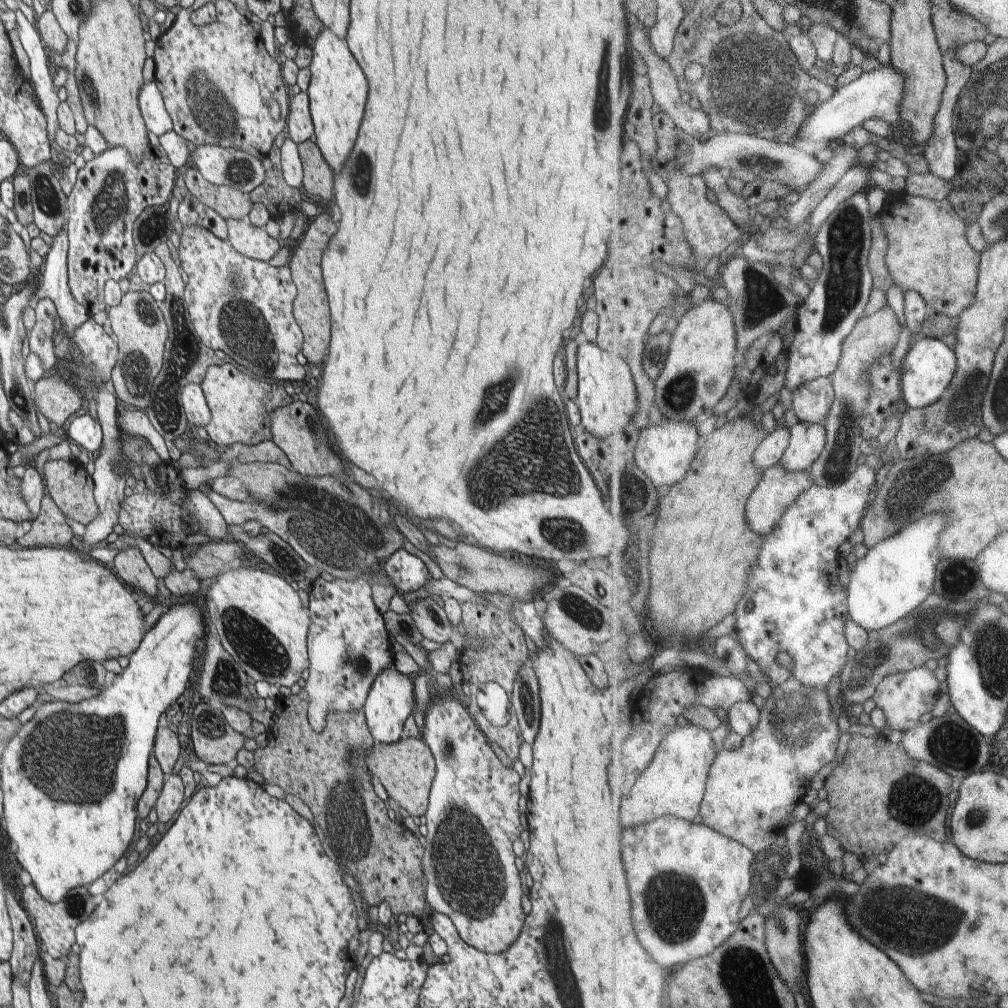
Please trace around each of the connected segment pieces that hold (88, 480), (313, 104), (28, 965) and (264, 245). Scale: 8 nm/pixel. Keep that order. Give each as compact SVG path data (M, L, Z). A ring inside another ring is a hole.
M75 459L46 461L43 479L47 493L69 520L88 526L100 514L94 498L94 480Z
M323 28L312 46L311 79L308 85L309 108L316 144L332 172L338 172L356 144L368 94L368 80L358 61L348 48L346 39L340 40L328 28Z
M9 888L6 889L6 906L8 906L14 938L13 951L8 961L13 978L22 980L22 984L28 987L32 966L40 948L39 942L28 914Z
M248 217L227 219L227 228L227 242L246 257L269 262L281 248L278 240L266 232L266 228L254 226Z

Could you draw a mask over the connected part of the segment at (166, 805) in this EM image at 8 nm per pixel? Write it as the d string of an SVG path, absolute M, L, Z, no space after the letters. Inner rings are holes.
M166 774L155 808L159 822L170 822L186 802L185 788L179 774Z

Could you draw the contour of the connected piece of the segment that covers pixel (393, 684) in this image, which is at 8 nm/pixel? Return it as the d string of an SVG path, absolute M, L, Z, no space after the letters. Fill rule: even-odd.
M388 666L374 679L363 706L366 724L375 743L390 744L398 742L402 737L402 730L406 719L414 714L416 698L414 697L413 678L391 670Z

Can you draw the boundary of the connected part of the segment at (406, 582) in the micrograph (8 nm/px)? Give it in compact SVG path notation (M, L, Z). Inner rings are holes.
M404 548L393 552L384 564L388 580L400 592L414 592L428 584L430 570L426 564Z

